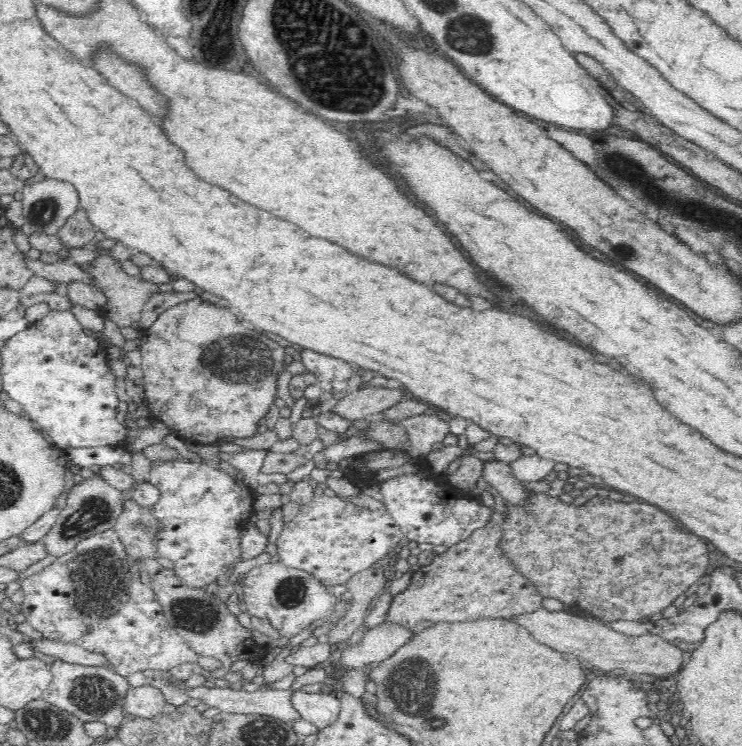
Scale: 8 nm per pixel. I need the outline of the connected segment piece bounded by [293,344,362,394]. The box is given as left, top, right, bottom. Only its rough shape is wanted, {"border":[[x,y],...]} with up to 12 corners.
{"border":[[296,344],[300,362],[322,392],[358,388],[359,368]]}

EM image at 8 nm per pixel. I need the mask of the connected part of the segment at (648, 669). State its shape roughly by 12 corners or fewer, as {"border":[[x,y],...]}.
{"border":[[573,611],[516,616],[538,642],[596,670],[670,678],[677,642]]}

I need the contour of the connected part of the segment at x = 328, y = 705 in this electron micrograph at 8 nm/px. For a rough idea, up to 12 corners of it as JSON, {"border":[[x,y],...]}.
{"border":[[331,689],[293,693],[293,707],[318,729],[332,724],[340,699]]}

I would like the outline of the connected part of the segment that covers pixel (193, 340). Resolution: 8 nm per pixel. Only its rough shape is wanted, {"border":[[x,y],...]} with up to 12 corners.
{"border":[[196,297],[141,328],[143,407],[254,437],[284,347]]}

